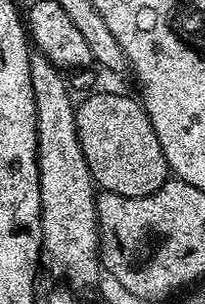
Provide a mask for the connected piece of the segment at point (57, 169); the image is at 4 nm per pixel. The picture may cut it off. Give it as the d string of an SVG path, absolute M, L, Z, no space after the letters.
M36 52L30 60L30 84L34 84L34 104L36 105L36 135L38 136L38 176L40 177L40 223L44 248L43 261L60 278L65 278L67 285L92 286L102 275L100 260L100 229L96 219L96 195L98 187L92 180L92 173L86 164L86 156L82 156L82 144L78 144L76 131L76 106L68 95L68 86L64 83L65 75L59 66Z

